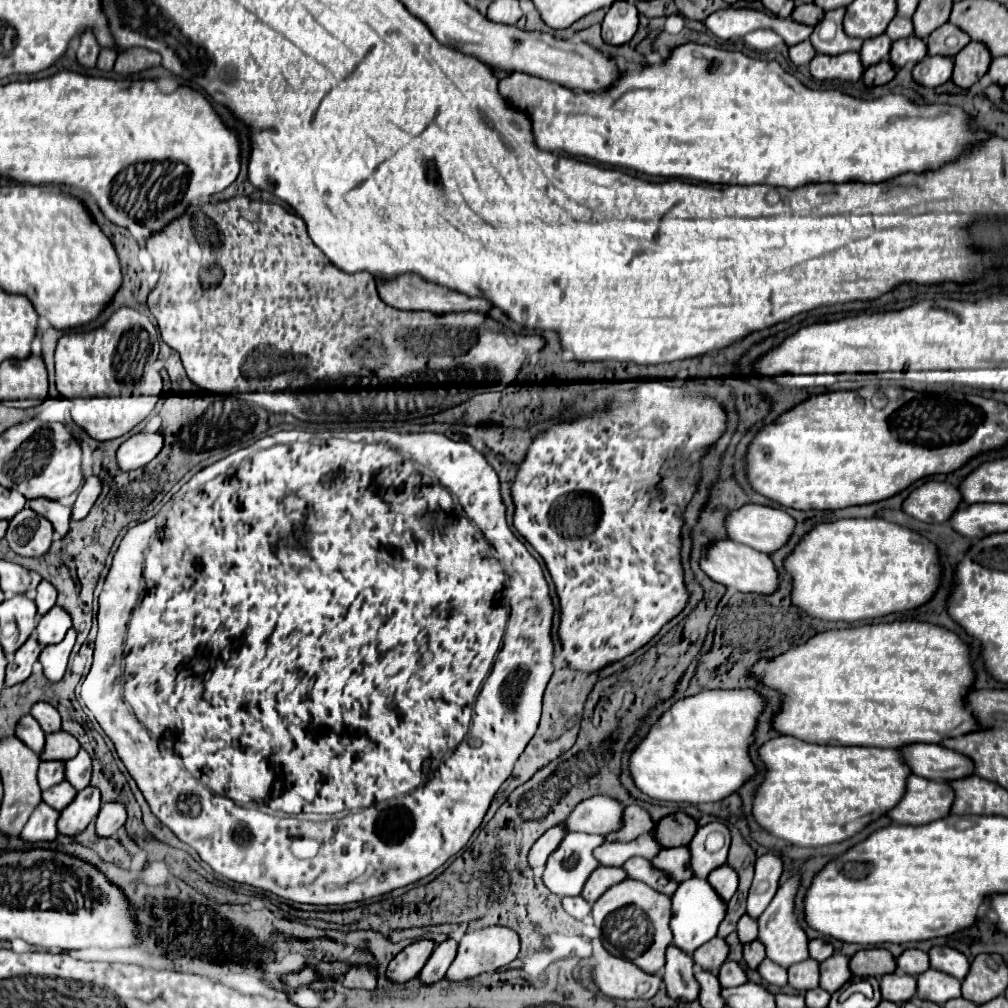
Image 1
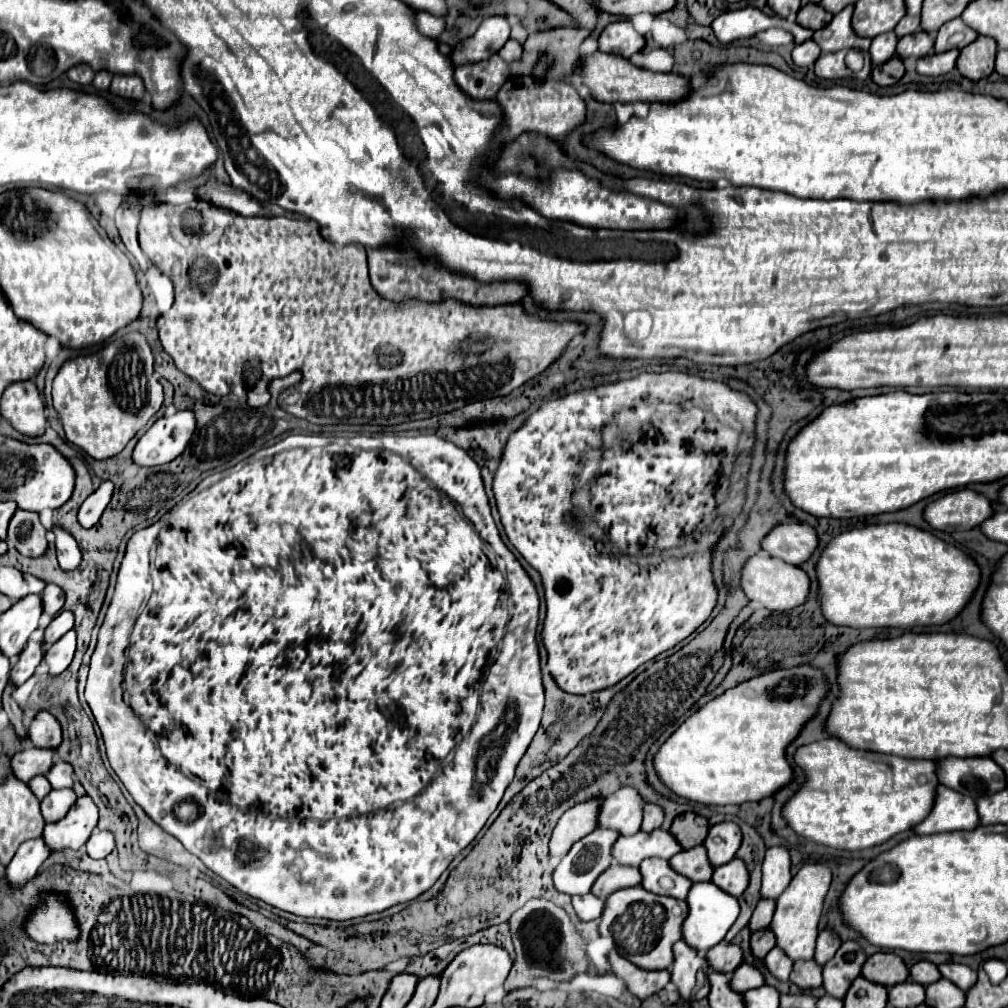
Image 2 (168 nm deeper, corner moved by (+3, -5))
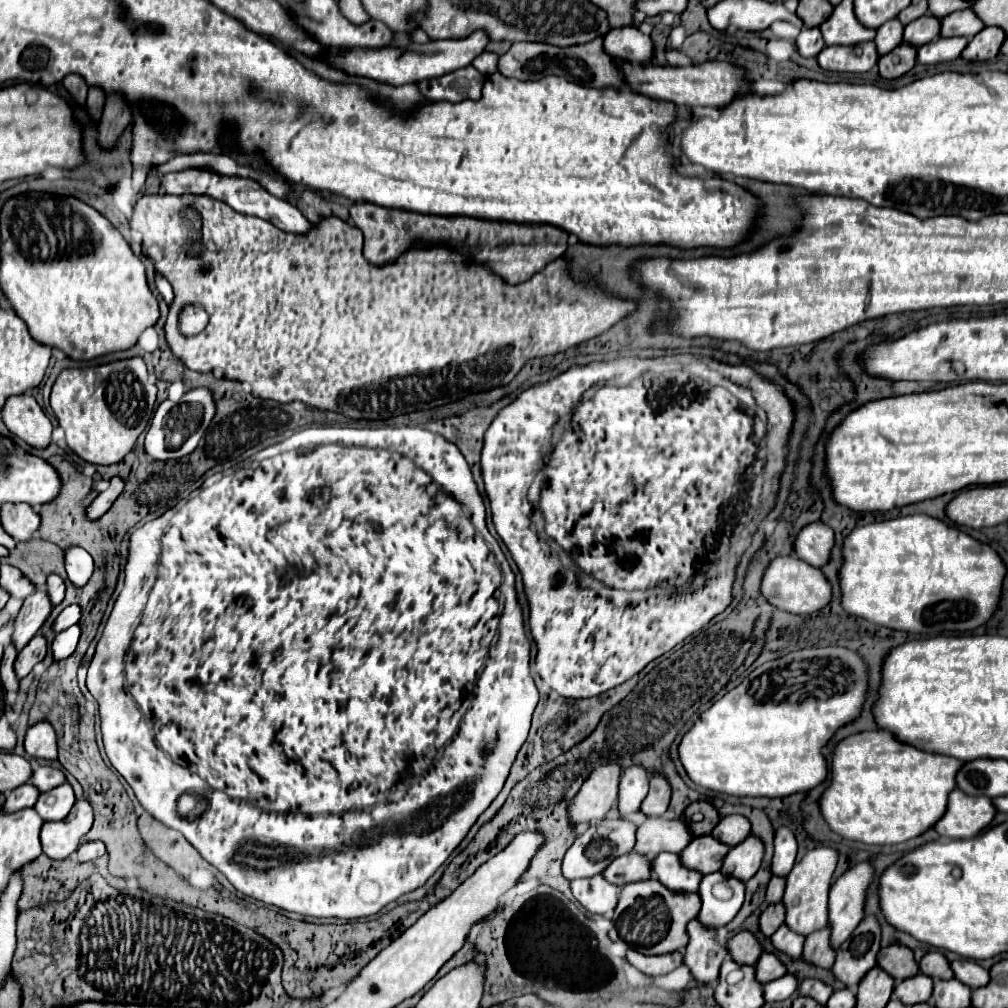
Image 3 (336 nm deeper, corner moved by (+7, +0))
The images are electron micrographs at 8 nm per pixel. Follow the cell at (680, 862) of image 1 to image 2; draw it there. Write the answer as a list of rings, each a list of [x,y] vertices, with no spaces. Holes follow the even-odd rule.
[[[697,845],[693,849],[677,853],[675,857],[669,859],[669,865],[677,873],[681,873],[687,879],[691,879],[693,883],[697,883],[697,881],[711,881],[713,871],[715,871],[713,865],[709,865],[709,857],[707,857],[703,845]]]

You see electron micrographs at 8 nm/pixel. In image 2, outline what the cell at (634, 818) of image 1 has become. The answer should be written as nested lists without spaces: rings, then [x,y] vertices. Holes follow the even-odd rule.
[[[645,803],[645,817],[643,817],[641,829],[647,833],[651,833],[653,829],[659,829],[663,825],[663,817],[665,817],[665,811],[659,805]]]

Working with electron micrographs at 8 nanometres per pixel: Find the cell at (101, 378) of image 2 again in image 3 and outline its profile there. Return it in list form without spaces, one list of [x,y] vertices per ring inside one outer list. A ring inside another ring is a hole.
[[[141,356],[111,364],[65,368],[51,388],[51,408],[65,430],[67,446],[91,464],[115,464],[133,448],[137,436],[153,418],[157,386],[149,382]]]

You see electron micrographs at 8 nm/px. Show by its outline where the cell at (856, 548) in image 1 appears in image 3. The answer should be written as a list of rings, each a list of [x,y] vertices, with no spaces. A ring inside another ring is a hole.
[[[925,514],[901,516],[859,526],[845,538],[843,564],[839,568],[841,606],[851,616],[911,634],[937,636],[955,630],[967,632],[985,624],[997,608],[1003,576],[1005,564],[987,544]]]

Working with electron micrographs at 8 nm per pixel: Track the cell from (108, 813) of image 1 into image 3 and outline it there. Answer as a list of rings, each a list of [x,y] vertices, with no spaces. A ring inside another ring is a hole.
[[[93,840],[93,842],[81,842],[81,846],[77,848],[77,860],[79,862],[89,862],[89,860],[95,860],[99,856],[103,856],[107,852],[105,844],[101,844],[101,840]]]

